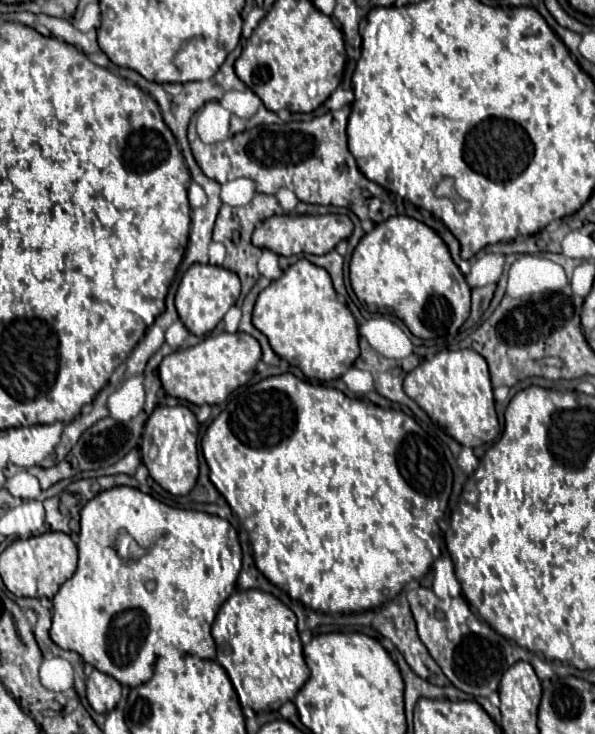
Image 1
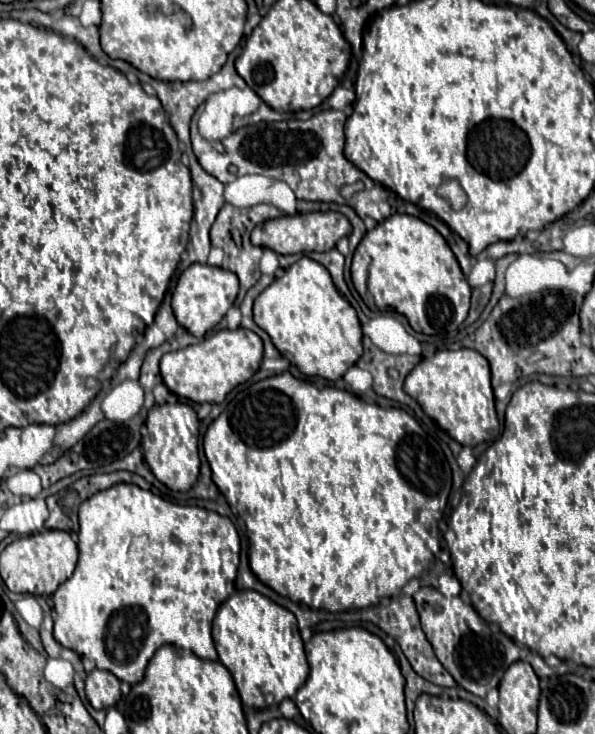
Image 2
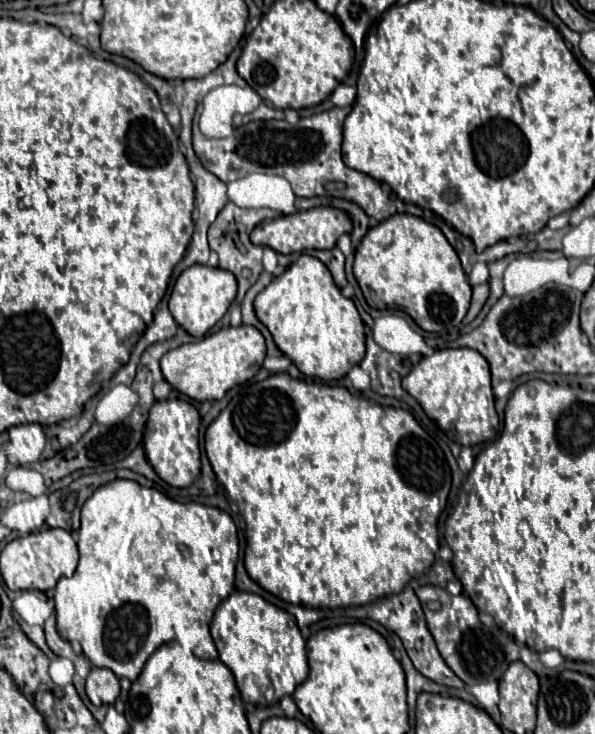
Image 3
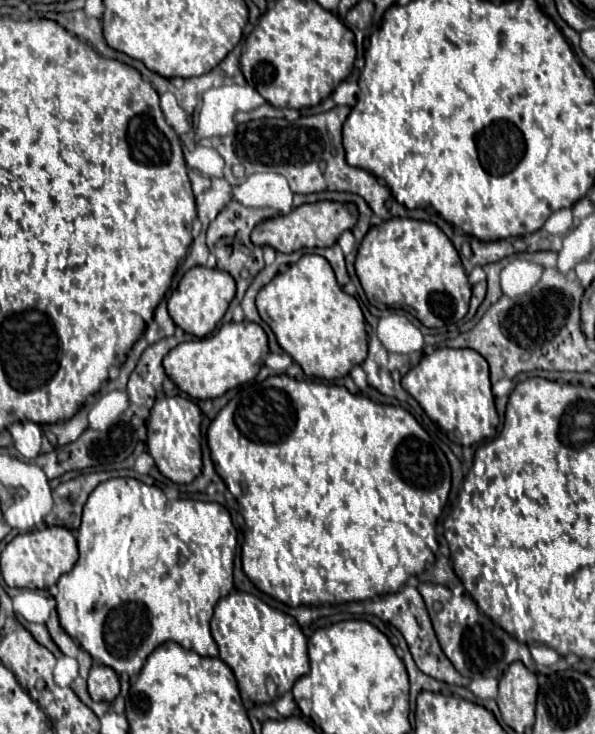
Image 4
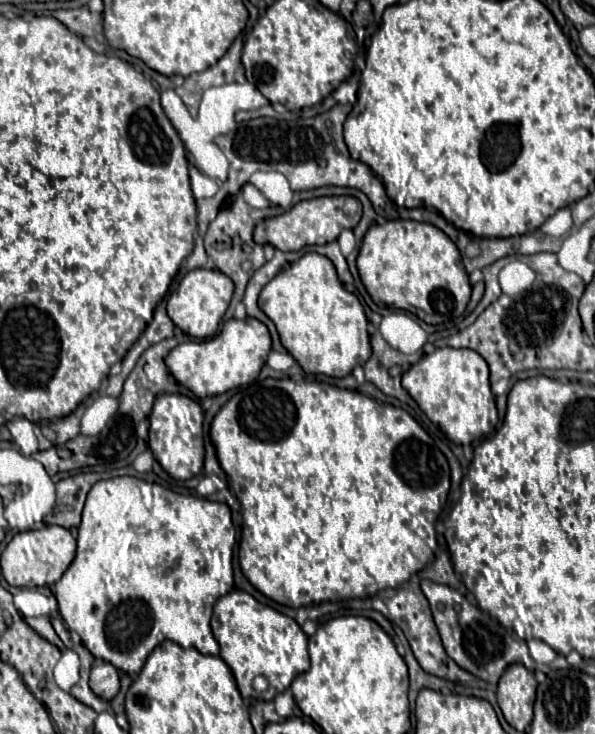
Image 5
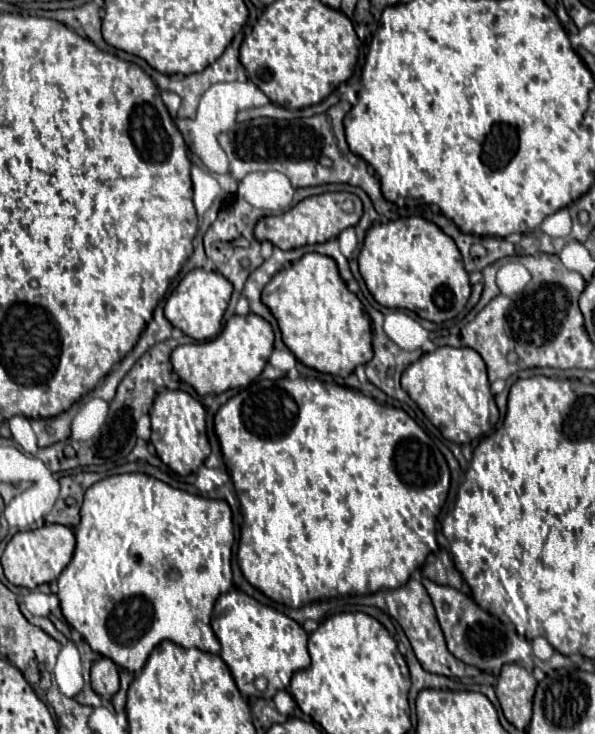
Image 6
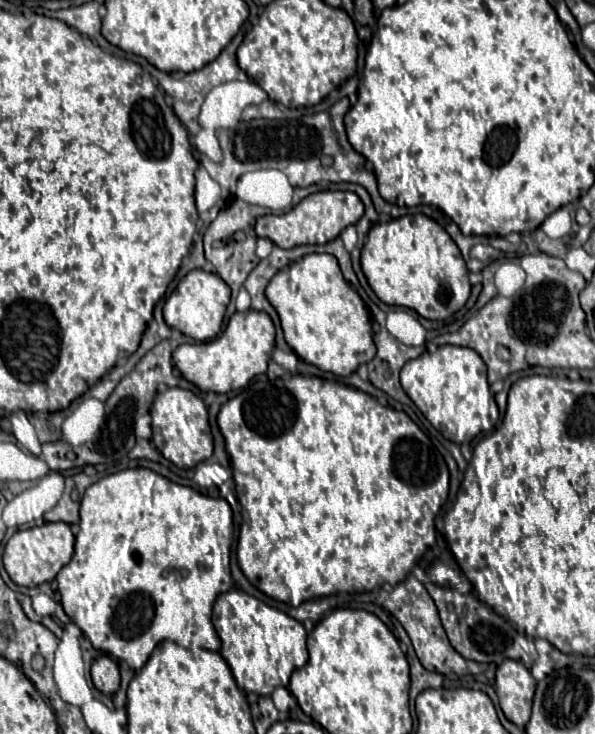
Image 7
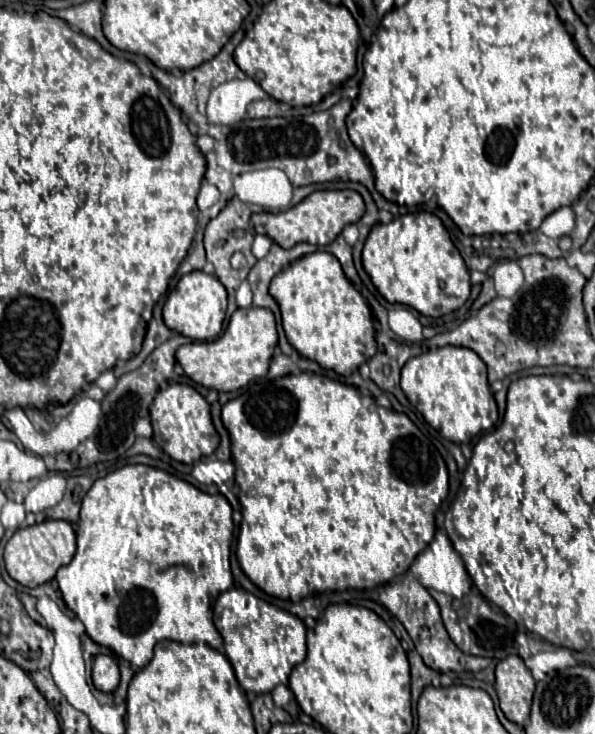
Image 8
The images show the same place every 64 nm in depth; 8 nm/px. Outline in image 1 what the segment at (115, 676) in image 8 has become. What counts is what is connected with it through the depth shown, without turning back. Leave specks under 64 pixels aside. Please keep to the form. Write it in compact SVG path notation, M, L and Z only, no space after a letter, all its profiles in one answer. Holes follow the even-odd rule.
M94 670L88 680L86 680L86 696L90 706L98 712L98 714L106 714L110 710L116 708L116 704L122 698L122 686L116 678Z

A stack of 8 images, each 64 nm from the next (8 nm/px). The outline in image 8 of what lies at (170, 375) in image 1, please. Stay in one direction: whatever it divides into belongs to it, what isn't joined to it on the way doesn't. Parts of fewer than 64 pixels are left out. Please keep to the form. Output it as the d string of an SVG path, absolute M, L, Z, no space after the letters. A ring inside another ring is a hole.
M250 306L250 308L238 308L230 318L230 326L216 340L190 342L180 346L176 352L176 360L184 368L186 376L192 378L196 384L220 392L234 392L246 386L248 382L266 376L276 344L278 344L278 332L274 314L268 312L268 308Z

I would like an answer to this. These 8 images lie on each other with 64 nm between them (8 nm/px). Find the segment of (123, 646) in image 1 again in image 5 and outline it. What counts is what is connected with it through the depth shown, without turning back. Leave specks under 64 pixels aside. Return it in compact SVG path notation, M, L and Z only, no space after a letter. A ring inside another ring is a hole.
M132 476L100 480L88 492L76 540L76 558L54 584L56 600L66 628L78 632L96 658L136 676L148 654L164 640L172 640L182 648L196 648L202 654L218 654L220 648L210 630L212 606L234 586L232 548L236 530L226 504L176 494Z

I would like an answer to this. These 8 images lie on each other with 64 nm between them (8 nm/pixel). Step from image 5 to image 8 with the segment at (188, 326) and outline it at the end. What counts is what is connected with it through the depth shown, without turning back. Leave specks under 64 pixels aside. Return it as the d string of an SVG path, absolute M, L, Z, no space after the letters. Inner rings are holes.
M190 272L182 276L162 308L164 324L170 330L176 330L182 336L194 340L214 340L222 332L224 314L226 314L226 288L220 284L216 276L206 272Z

